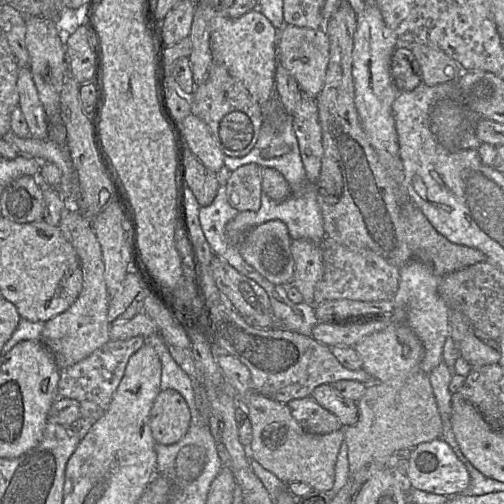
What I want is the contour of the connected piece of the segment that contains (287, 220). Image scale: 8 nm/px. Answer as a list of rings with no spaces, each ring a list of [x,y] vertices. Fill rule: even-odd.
[[[308,183],[300,194],[293,192],[280,202],[262,192],[261,206],[255,220],[256,225],[271,220],[284,222],[292,239],[307,239],[320,244],[326,237],[316,187],[312,183]]]

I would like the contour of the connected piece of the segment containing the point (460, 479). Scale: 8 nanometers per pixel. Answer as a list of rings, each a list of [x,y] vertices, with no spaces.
[[[440,438],[420,443],[411,449],[406,477],[412,488],[447,497],[462,493],[470,484],[470,474],[466,466],[449,444]]]

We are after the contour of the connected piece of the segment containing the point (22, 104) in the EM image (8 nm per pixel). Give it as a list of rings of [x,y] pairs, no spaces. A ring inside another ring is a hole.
[[[19,68],[17,90],[19,93],[18,107],[28,124],[30,138],[47,139],[49,129],[47,116],[29,68]]]

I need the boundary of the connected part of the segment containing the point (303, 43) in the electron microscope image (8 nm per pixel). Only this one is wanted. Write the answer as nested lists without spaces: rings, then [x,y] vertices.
[[[284,25],[279,34],[279,63],[295,78],[303,94],[316,98],[321,92],[329,62],[330,41],[324,30]]]

